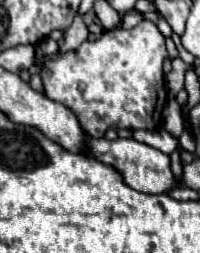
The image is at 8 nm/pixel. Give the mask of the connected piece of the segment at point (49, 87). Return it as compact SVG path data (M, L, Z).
M144 20L132 30L106 30L98 40L86 40L76 50L42 64L44 94L74 110L80 128L92 138L102 138L108 128L154 130L162 124L162 110L168 98L162 72L166 56L164 36L154 22Z

